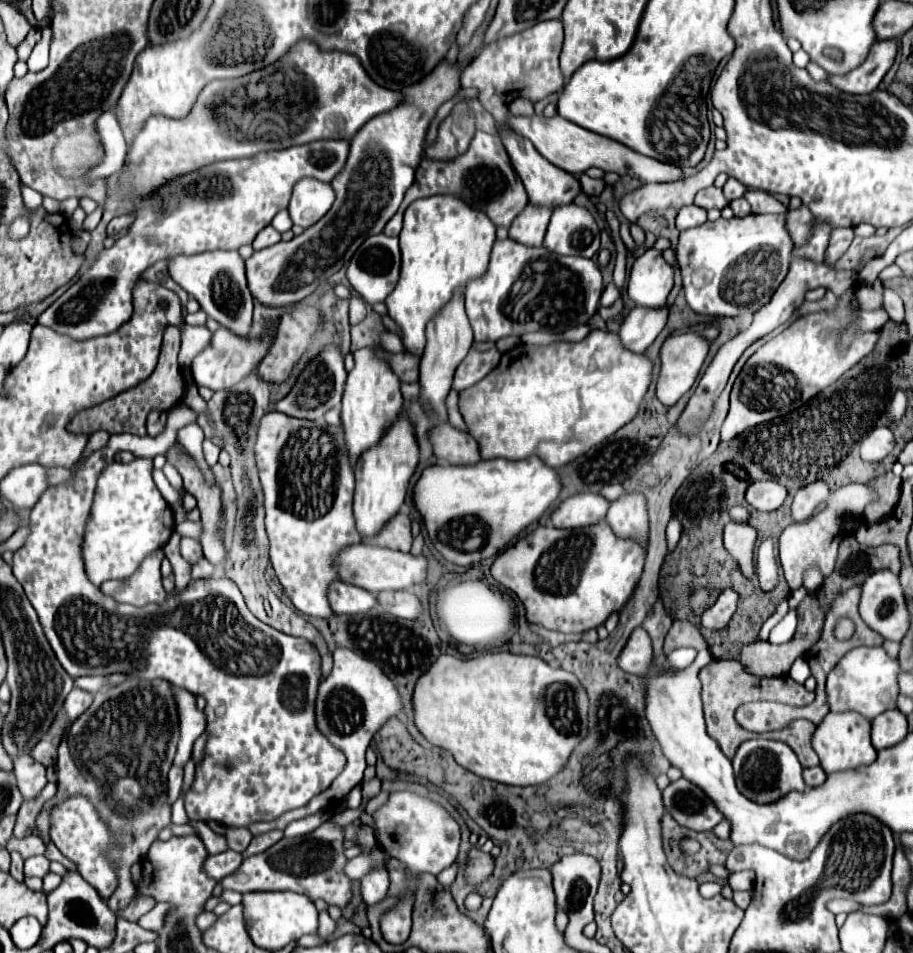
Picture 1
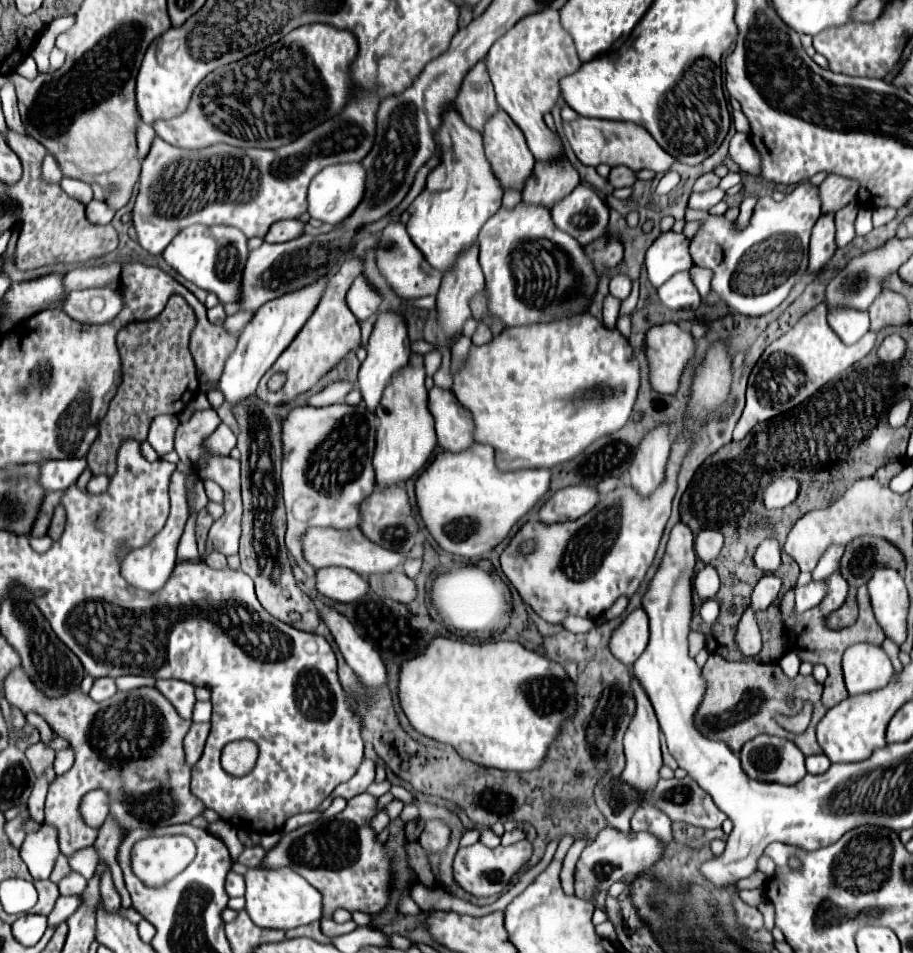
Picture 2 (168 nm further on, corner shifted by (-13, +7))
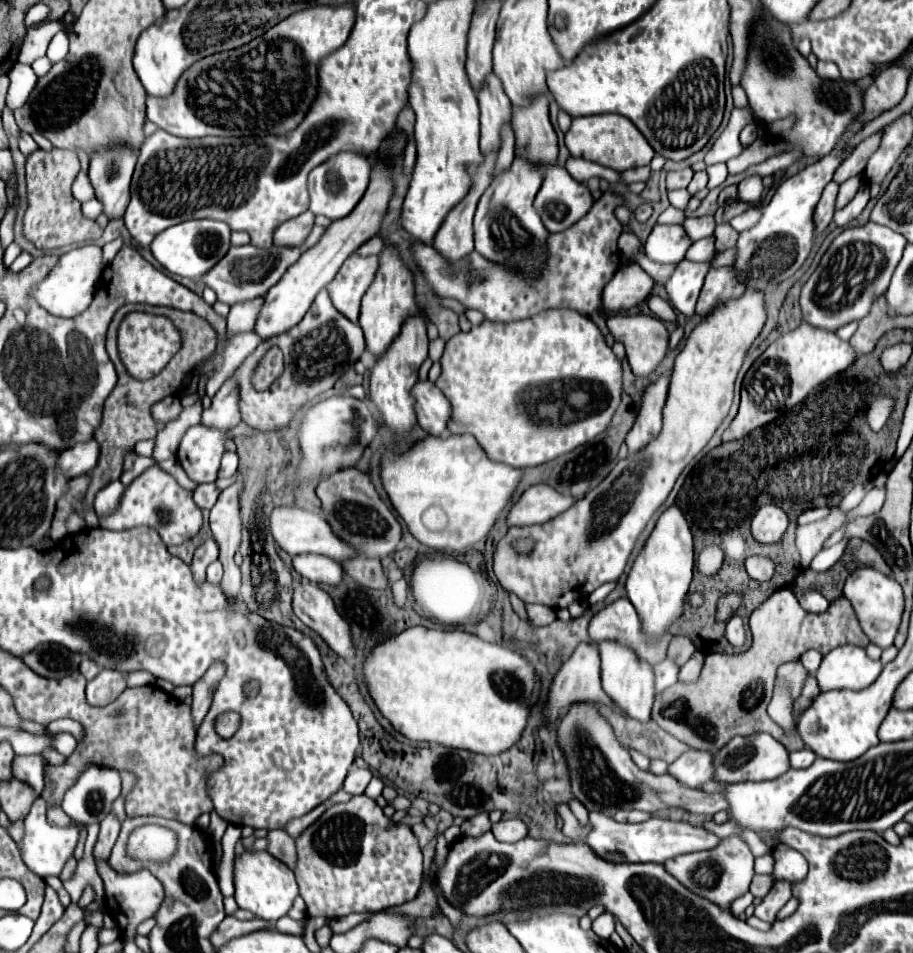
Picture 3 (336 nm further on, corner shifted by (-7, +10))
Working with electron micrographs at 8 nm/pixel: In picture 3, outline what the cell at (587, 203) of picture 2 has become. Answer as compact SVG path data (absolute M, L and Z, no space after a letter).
M546 168L534 208L548 232L562 232L576 224L592 206L590 190L576 182L566 168Z

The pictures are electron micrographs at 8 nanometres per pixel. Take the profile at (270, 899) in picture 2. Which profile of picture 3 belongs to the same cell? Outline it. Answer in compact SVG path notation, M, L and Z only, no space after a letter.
M266 850L244 852L234 858L234 888L236 902L240 908L254 912L258 918L276 922L280 916L286 916L292 908L294 898L298 896L298 884L294 872L282 864L278 858L272 858Z

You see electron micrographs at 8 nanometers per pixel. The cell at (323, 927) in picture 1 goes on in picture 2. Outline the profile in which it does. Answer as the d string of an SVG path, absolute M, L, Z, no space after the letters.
M322 917L320 925L322 925L322 933L324 933L324 935L328 935L328 937L334 937L334 935L344 935L344 933L350 933L352 929L356 929L356 923L354 923L354 921L336 923L332 917Z

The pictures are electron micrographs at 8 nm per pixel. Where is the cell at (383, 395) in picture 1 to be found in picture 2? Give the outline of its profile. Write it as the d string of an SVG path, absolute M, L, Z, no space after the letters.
M380 313L378 321L374 325L374 331L370 335L366 351L368 351L368 357L360 365L360 373L358 373L358 389L362 393L364 405L368 407L368 411L374 413L380 399L382 399L382 395L384 395L384 389L388 387L392 377L410 363L412 351L410 351L408 329L406 329L404 319L398 313Z

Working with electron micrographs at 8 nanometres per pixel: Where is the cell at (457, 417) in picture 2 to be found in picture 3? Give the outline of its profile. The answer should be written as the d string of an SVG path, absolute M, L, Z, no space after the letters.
M418 380L412 388L412 398L416 402L416 420L420 428L432 436L446 434L450 404L444 394L434 386L434 382Z

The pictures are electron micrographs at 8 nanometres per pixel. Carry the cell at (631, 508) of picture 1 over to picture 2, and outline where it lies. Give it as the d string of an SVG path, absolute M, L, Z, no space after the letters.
M656 427L650 431L630 465L630 487L634 487L642 497L652 495L656 487L662 485L666 463L670 455L670 441L668 441L668 427Z

